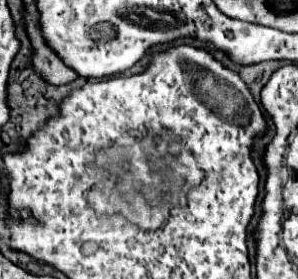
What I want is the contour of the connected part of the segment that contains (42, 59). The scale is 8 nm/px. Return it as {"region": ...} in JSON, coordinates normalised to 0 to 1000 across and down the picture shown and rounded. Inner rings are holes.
{"region":[[[104,100],[97,136],[117,165],[117,251],[131,251],[131,265],[144,265],[144,287],[178,294],[178,301],[238,301],[245,287],[265,280],[265,265],[232,244],[191,194],[185,179],[171,179],[171,165],[158,165],[138,100]]]}

